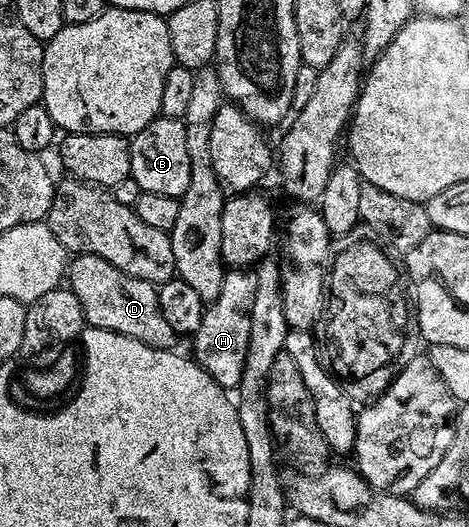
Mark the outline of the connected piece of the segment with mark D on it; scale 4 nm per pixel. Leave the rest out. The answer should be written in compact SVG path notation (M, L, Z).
M76 255L67 266L67 286L79 296L88 325L131 336L131 340L139 340L156 350L173 350L179 342L179 336L163 317L163 308L159 308L157 286L115 268L103 256Z

